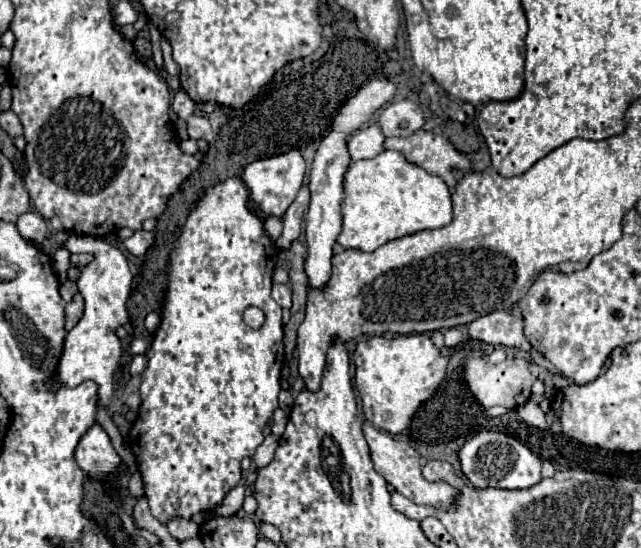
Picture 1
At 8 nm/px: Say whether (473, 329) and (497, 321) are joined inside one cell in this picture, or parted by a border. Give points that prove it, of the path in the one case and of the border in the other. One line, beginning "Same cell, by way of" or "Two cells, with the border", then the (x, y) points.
Same cell, by way of (485, 323)

